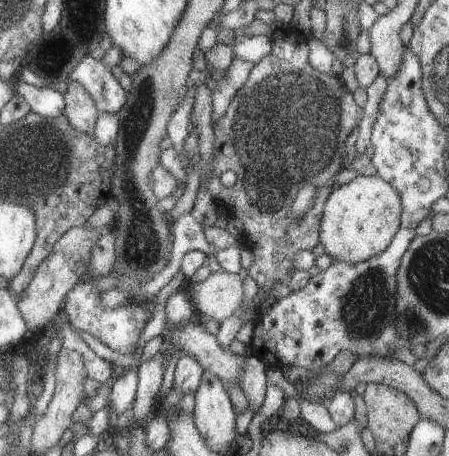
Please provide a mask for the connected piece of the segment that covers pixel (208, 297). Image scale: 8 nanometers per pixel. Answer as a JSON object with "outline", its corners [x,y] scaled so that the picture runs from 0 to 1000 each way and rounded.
{"outline":[[[490,590],[443,618],[421,618],[421,654],[441,695],[497,706],[539,664],[541,612]]]}

